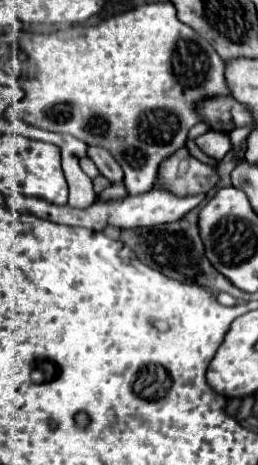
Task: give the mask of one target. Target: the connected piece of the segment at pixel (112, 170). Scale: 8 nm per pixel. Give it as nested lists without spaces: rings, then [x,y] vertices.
[[[89,147],[87,155],[93,159],[97,169],[101,171],[101,175],[109,179],[109,183],[121,183],[123,171],[121,171],[121,167],[117,167],[115,159],[111,155],[107,155],[107,151],[101,151],[99,147]]]

